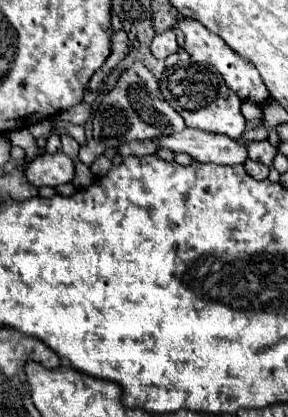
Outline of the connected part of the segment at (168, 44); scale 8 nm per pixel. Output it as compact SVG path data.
M167 29L163 33L157 33L153 37L153 43L151 43L151 53L157 57L157 59L167 59L171 53L177 51L177 41L175 41L175 29Z

